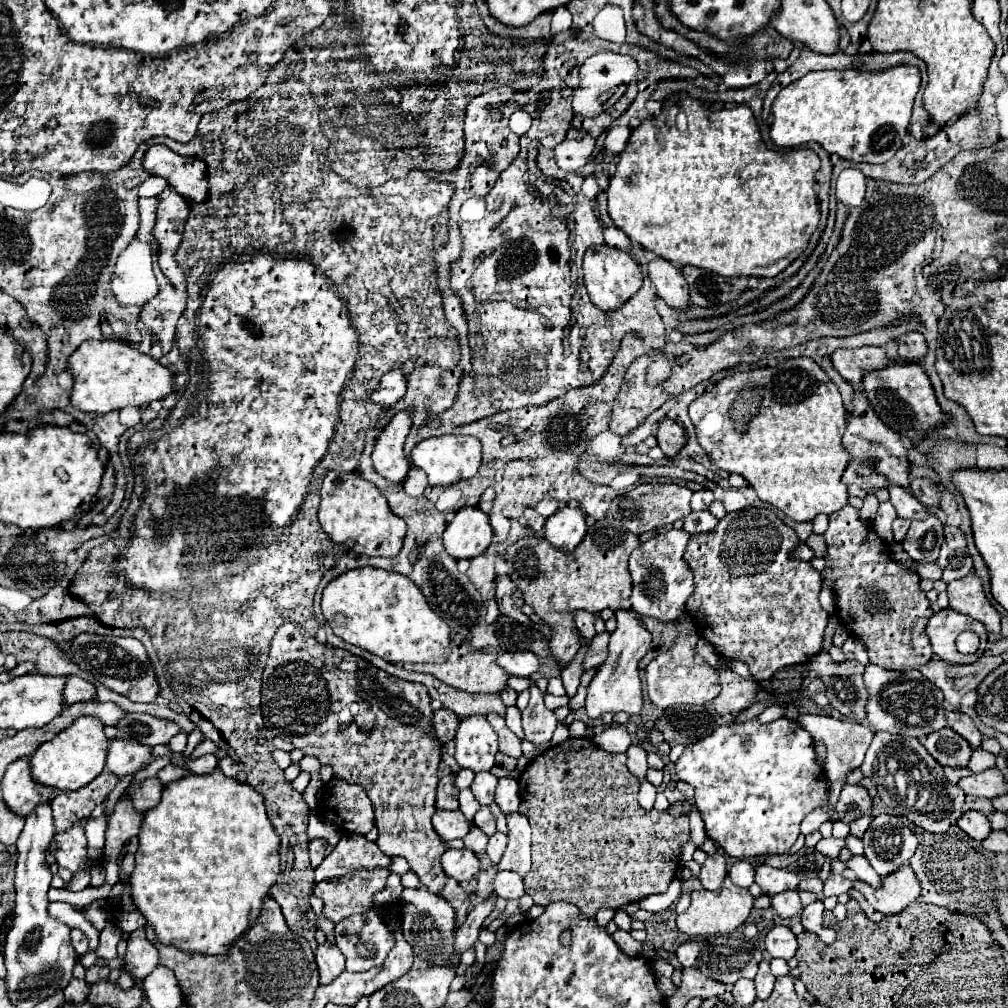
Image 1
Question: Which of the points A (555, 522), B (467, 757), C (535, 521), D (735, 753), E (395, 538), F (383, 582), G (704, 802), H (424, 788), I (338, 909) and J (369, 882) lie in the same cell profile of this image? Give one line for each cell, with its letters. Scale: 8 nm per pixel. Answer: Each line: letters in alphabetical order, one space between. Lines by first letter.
A
B
C
D G
E
F
H
I J

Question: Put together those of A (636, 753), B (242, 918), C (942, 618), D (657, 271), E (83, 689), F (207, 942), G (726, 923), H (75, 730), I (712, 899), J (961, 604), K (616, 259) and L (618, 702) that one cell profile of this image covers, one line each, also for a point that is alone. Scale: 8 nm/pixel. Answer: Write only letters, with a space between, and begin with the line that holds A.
A
B F
C
D
E
G I
H
J
K
L

